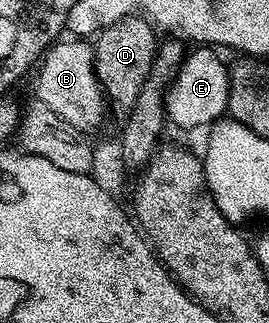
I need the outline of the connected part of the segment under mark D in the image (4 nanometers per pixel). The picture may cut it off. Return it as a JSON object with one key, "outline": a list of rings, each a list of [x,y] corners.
{"outline":[[[122,21],[104,29],[96,36],[94,68],[99,79],[100,88],[114,107],[127,113],[134,105],[142,85],[149,77],[151,65],[157,48],[157,35],[152,26],[145,21],[129,23]]]}

